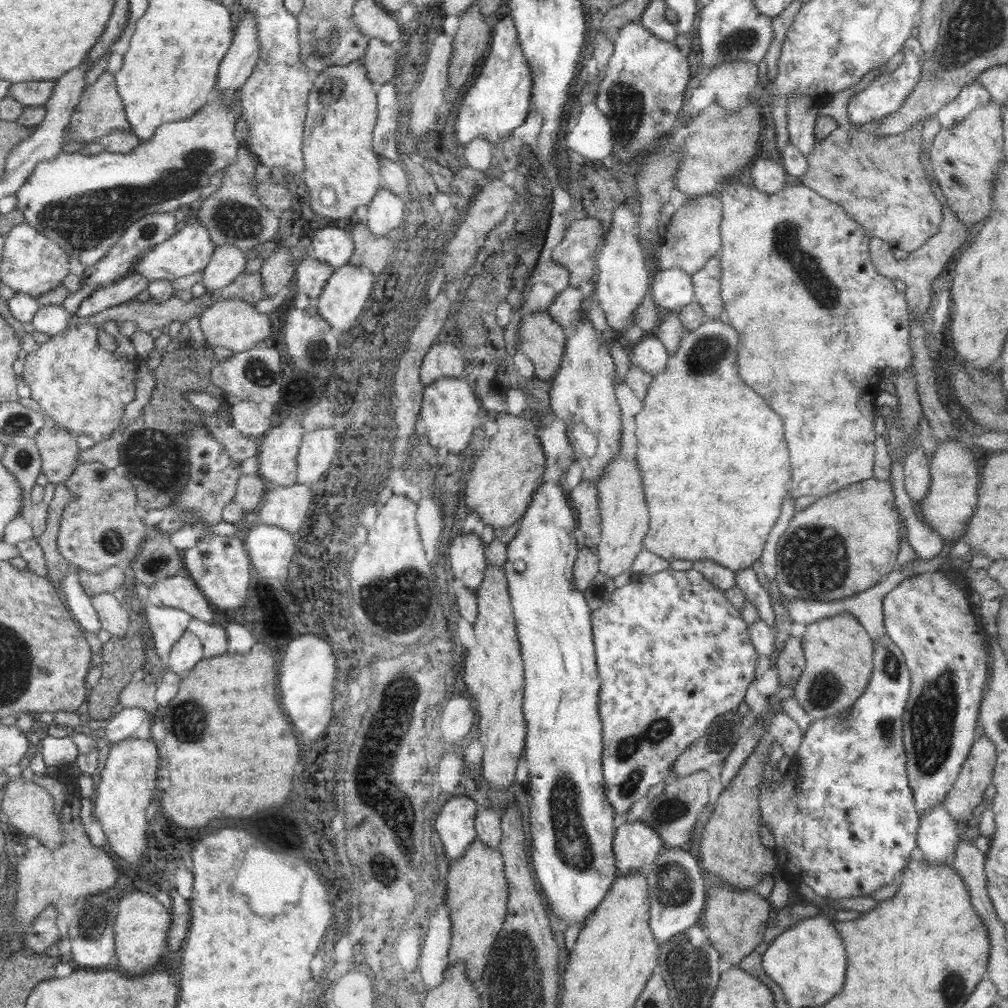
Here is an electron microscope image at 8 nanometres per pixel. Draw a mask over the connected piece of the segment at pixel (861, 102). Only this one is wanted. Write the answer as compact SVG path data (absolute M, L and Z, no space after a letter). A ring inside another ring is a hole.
M907 49L903 51L905 53L903 63L893 73L878 76L864 90L852 95L847 106L847 113L853 126L862 126L862 124L868 124L872 120L883 119L886 115L896 112L903 105L906 97L909 97L910 92L921 77L921 61L918 59L920 57L918 53Z

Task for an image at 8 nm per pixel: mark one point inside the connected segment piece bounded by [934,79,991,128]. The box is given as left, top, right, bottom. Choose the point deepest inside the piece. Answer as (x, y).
(973, 95)

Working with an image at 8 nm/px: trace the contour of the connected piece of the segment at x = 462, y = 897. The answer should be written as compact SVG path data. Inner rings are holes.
M477 838L460 858L451 861L444 877L447 882L444 902L449 908L452 923L449 964L462 961L468 978L474 982L482 976L493 942L506 918L509 894L501 852Z

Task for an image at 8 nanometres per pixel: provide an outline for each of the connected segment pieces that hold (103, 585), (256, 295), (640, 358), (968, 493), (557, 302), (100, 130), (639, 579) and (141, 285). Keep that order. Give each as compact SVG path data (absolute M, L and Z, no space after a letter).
M124 564L110 566L108 570L101 573L92 573L87 570L78 569L77 575L84 592L92 597L101 592L112 593L121 588L124 582Z
M244 270L242 275L236 278L232 284L214 292L214 296L216 296L216 300L220 300L220 298L238 299L254 304L266 298L262 285L263 280L260 277L260 270L254 273L247 273Z
M647 333L632 348L632 354L634 354L632 364L639 366L644 372L651 375L660 374L669 361L669 354L665 346L651 333Z
M947 438L938 444L939 447L929 461L931 483L927 495L916 507L921 520L930 525L940 538L954 540L956 543L964 538L967 520L976 510L981 478L978 476L978 466L974 459L975 449L968 448L959 438Z
M568 286L558 293L546 311L560 327L569 327L578 322L583 313L582 299L583 294L579 288Z
M105 70L96 79L96 82L84 87L81 99L75 106L70 122L71 140L84 144L91 143L105 134L110 134L112 130L131 132L131 126L125 115L123 100L118 94L115 78L110 72Z
M671 567L654 574L636 574L632 576L629 584L615 587L600 608L591 612L591 627L593 630L593 643L595 646L595 659L597 662L598 675L600 676L601 688L599 689L600 718L603 724L603 753L602 768L605 786L605 795L614 810L614 818L626 812L641 798L646 797L647 792L664 781L670 773L674 761L690 746L698 741L709 730L709 726L716 717L738 709L744 701L750 684L755 681L758 652L751 643L748 625L740 615L741 610L736 608L725 595L725 591L712 585L702 573L695 569L676 571Z
M130 272L126 279L92 292L81 301L75 314L79 317L92 316L107 308L126 303L140 294L142 290L146 290L149 284L150 282L144 275Z

